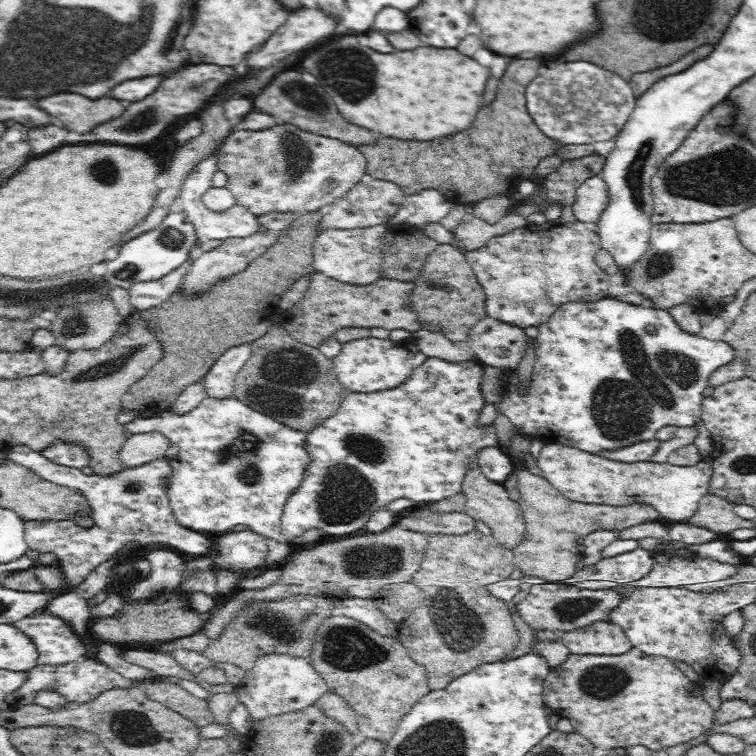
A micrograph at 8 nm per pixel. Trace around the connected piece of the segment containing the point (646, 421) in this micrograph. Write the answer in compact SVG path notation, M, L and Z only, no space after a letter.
M608 291L608 296L601 297L600 300L580 302L580 303L564 303L558 307L558 310L548 318L548 322L543 322L538 328L536 342L535 365L533 366L530 386L526 390L526 394L520 394L520 384L516 384L518 374L516 370L510 370L508 382L504 384L504 394L499 403L487 403L481 410L481 416L478 425L491 425L496 420L496 414L500 412L502 416L506 416L514 426L518 429L528 428L524 434L534 437L548 436L552 438L552 442L562 443L564 446L576 448L578 450L592 453L593 455L610 453L618 451L620 448L626 448L642 441L649 441L655 438L655 434L666 425L679 427L689 427L694 425L698 428L698 436L694 438L694 445L700 450L700 455L704 459L709 459L713 452L713 440L708 428L702 423L701 413L703 412L704 390L708 386L708 380L712 373L720 366L728 364L736 358L737 352L727 342L722 340L714 341L704 338L699 334L689 333L680 328L674 317L669 314L667 309L659 309L656 307L648 308L648 304L633 304L632 300L624 300L624 296L612 296L612 292Z

